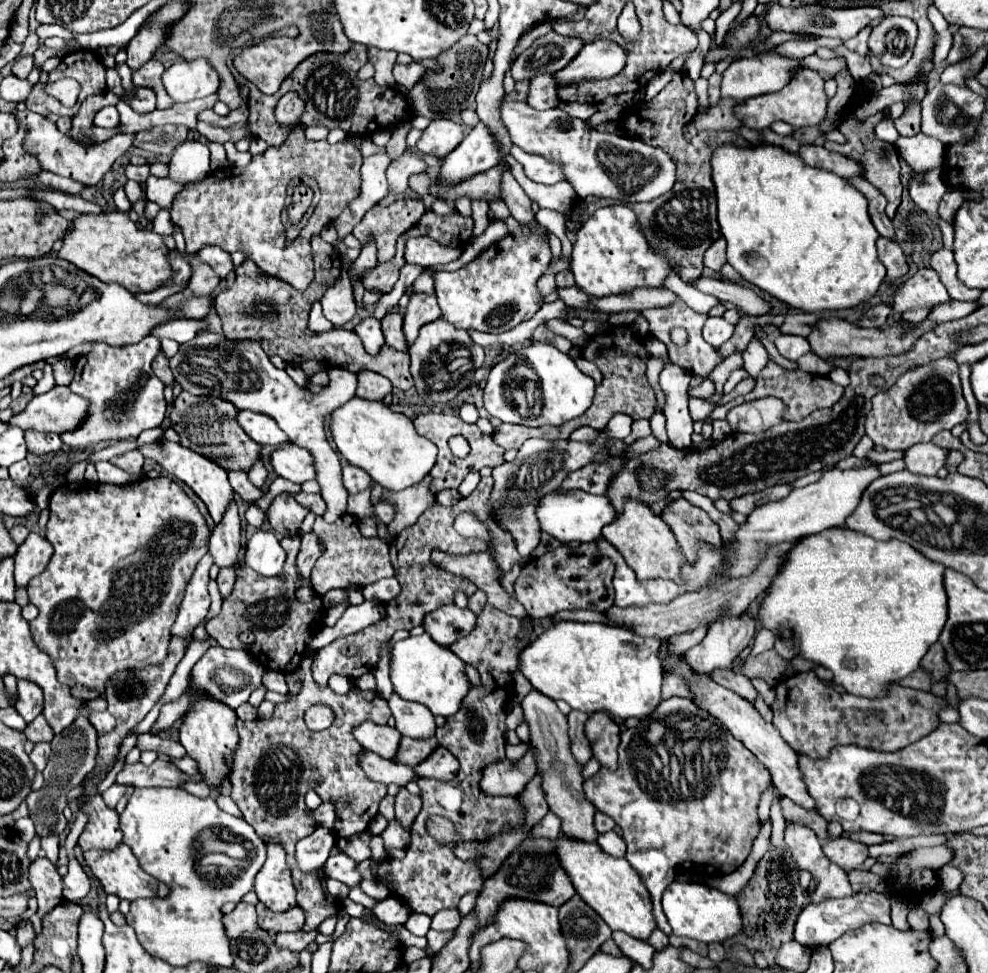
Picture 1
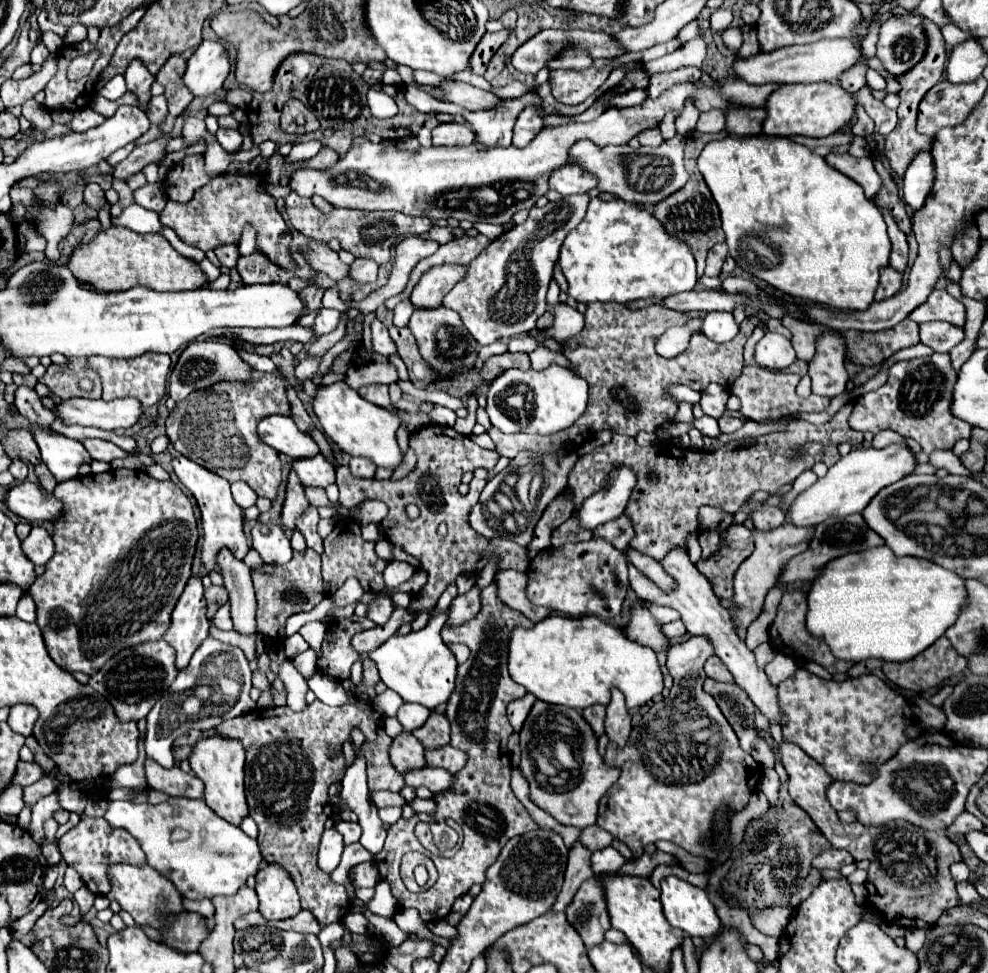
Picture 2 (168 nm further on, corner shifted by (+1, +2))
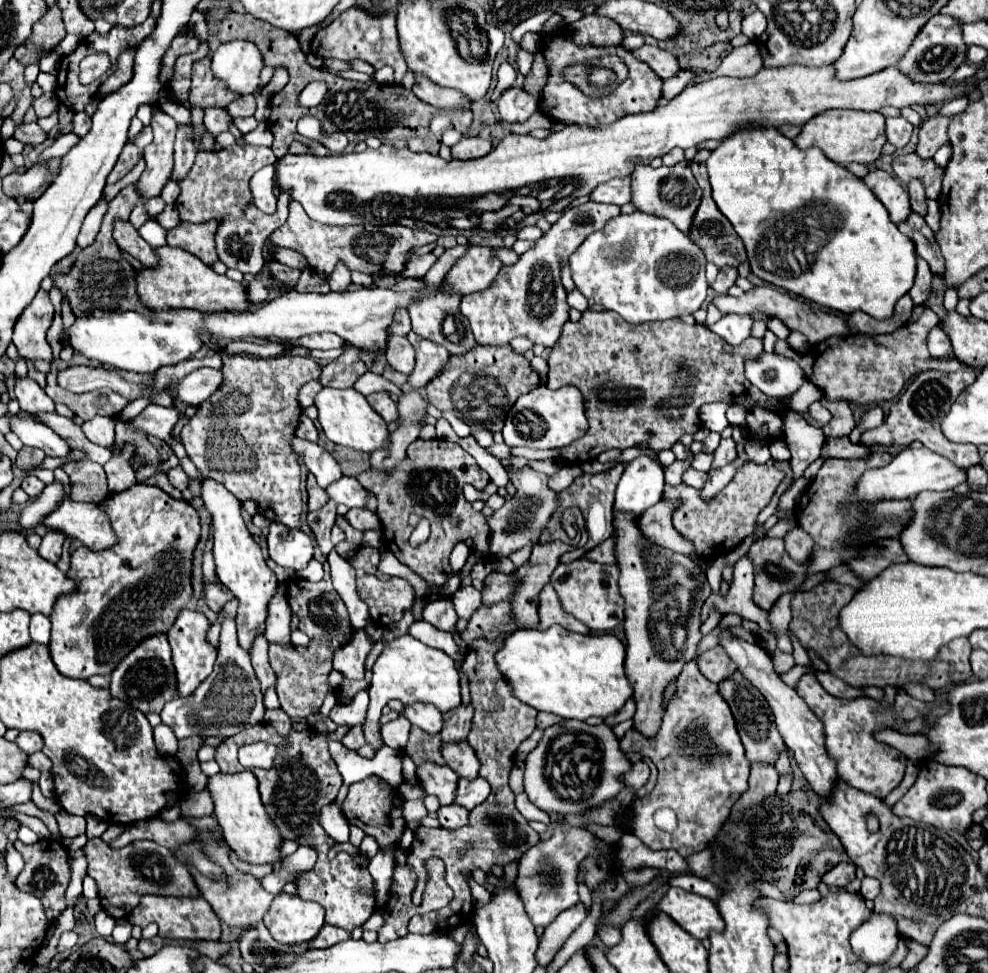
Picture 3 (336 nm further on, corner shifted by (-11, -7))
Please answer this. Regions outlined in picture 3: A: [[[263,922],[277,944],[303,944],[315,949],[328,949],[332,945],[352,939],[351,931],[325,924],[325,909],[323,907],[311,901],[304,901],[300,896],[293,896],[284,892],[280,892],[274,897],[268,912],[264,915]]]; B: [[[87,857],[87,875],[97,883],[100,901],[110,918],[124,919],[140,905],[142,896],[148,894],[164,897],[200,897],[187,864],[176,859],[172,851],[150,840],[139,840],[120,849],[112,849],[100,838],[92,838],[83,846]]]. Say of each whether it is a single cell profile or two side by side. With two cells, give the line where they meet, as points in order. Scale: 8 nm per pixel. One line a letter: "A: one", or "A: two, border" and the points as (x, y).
A: two, border (325, 924), (310, 942), (310, 945)
B: one

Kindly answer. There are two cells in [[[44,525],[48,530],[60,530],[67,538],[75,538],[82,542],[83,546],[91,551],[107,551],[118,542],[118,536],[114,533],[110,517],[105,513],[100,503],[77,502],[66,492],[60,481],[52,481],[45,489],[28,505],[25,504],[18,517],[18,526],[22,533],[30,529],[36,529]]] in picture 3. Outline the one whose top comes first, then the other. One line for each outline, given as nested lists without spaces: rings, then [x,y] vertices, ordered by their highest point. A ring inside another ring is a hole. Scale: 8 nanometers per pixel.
[[[55,480],[46,485],[42,493],[34,501],[30,501],[28,505],[25,504],[22,509],[18,517],[20,531],[24,533],[42,525],[44,519],[50,513],[55,512],[55,509],[59,508],[59,505],[68,498],[72,498],[72,496],[66,492],[60,481]]]
[[[63,501],[44,519],[48,530],[60,530],[67,538],[75,538],[91,551],[107,551],[118,542],[110,517],[100,503]]]

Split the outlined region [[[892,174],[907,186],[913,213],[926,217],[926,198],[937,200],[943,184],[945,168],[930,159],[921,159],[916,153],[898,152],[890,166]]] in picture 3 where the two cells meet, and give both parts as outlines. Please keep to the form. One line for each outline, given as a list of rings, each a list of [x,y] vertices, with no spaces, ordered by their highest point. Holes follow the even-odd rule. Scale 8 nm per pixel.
[[[898,152],[890,168],[893,176],[898,178],[901,184],[907,185],[910,181],[918,179],[925,189],[926,198],[939,199],[945,168],[936,165],[932,158],[921,159],[915,152],[912,154]]]
[[[914,179],[910,181],[907,186],[907,192],[909,193],[911,208],[913,213],[918,213],[920,217],[926,217],[926,212],[928,211],[926,203],[925,189],[922,186],[921,181]]]

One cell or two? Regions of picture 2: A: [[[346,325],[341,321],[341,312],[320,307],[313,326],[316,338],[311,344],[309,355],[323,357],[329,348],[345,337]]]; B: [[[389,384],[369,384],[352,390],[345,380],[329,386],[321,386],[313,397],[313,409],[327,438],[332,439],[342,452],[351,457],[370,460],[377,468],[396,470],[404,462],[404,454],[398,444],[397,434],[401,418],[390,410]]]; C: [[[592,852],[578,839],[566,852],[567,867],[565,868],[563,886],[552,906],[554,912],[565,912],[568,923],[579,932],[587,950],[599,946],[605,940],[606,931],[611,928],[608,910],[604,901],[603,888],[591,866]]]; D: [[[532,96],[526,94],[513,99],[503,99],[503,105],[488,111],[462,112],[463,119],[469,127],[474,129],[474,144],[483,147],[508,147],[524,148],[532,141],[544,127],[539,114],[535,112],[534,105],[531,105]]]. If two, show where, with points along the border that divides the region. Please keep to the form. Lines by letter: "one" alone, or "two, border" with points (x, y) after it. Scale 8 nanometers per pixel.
A: two, border (340, 320), (334, 329), (316, 338)
B: two, border (358, 391), (366, 400), (388, 408)
C: two, border (594, 877), (589, 877), (579, 886), (565, 907), (565, 911)
D: two, border (530, 105), (528, 104), (515, 119), (511, 144)

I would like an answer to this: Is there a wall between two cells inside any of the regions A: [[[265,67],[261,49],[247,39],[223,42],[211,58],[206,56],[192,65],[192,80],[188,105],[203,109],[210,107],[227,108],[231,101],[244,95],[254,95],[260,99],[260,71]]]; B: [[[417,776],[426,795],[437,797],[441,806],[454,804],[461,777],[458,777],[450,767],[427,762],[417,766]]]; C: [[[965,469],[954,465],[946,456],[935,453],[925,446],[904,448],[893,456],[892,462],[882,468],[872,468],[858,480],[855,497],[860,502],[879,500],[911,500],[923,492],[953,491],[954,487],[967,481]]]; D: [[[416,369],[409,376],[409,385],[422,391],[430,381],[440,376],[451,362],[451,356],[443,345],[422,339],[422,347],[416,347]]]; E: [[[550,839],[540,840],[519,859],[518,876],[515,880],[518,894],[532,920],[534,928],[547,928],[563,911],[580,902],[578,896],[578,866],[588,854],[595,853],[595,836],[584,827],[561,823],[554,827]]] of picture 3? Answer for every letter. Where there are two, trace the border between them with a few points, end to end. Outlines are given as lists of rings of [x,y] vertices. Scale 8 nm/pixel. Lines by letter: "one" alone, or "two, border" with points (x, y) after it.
A: two, border (211, 58), (210, 67), (212, 73), (241, 95)
B: one
C: one
D: one
E: one

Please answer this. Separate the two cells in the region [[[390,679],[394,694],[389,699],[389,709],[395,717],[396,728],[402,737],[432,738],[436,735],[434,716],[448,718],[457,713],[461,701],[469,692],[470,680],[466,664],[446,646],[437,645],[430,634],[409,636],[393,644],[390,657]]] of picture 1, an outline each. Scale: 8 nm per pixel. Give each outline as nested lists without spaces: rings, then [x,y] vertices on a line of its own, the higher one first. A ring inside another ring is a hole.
[[[426,633],[419,636],[411,635],[409,638],[393,644],[390,657],[390,679],[394,686],[394,693],[398,694],[401,699],[418,702],[422,706],[427,706],[434,716],[445,718],[457,713],[457,710],[461,707],[461,701],[468,694],[470,688],[465,662],[457,657],[449,647],[437,645],[430,634]]]
[[[396,693],[392,694],[388,703],[402,737],[426,739],[436,735],[438,727],[434,714],[430,713],[427,706],[401,699]]]

